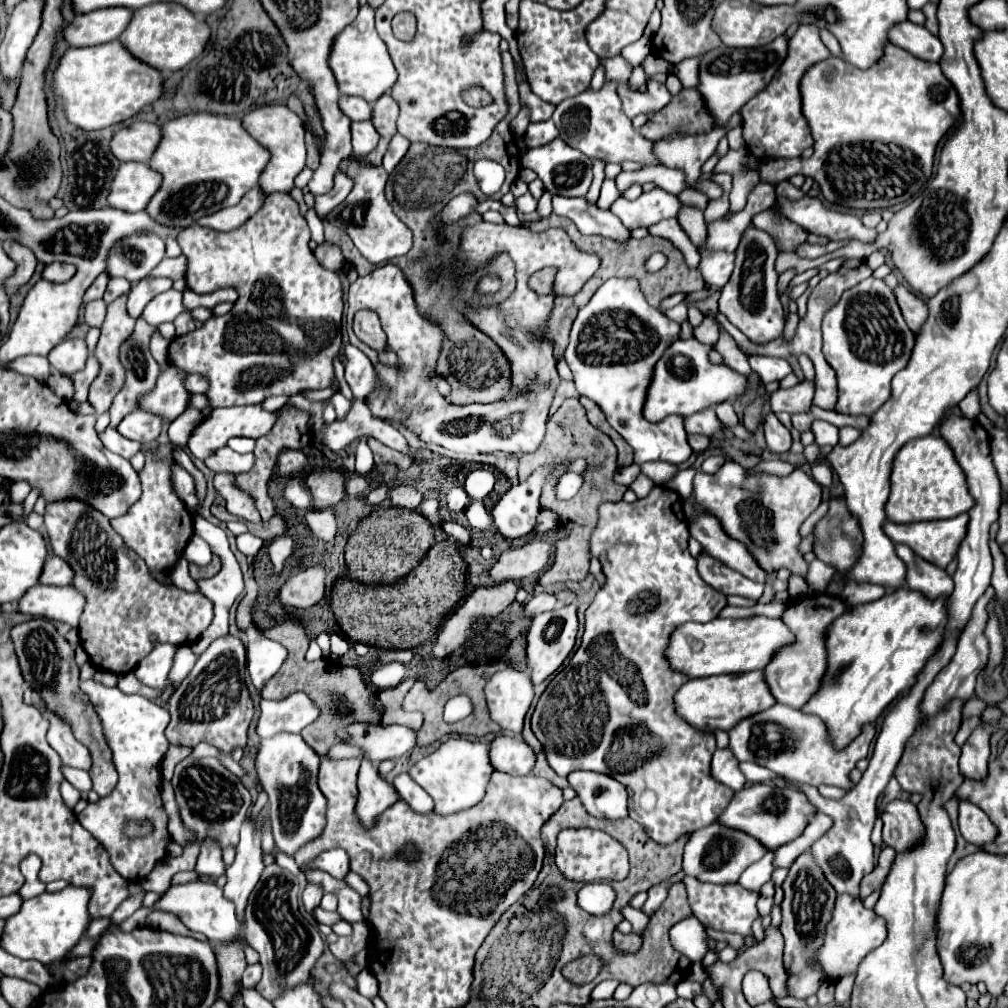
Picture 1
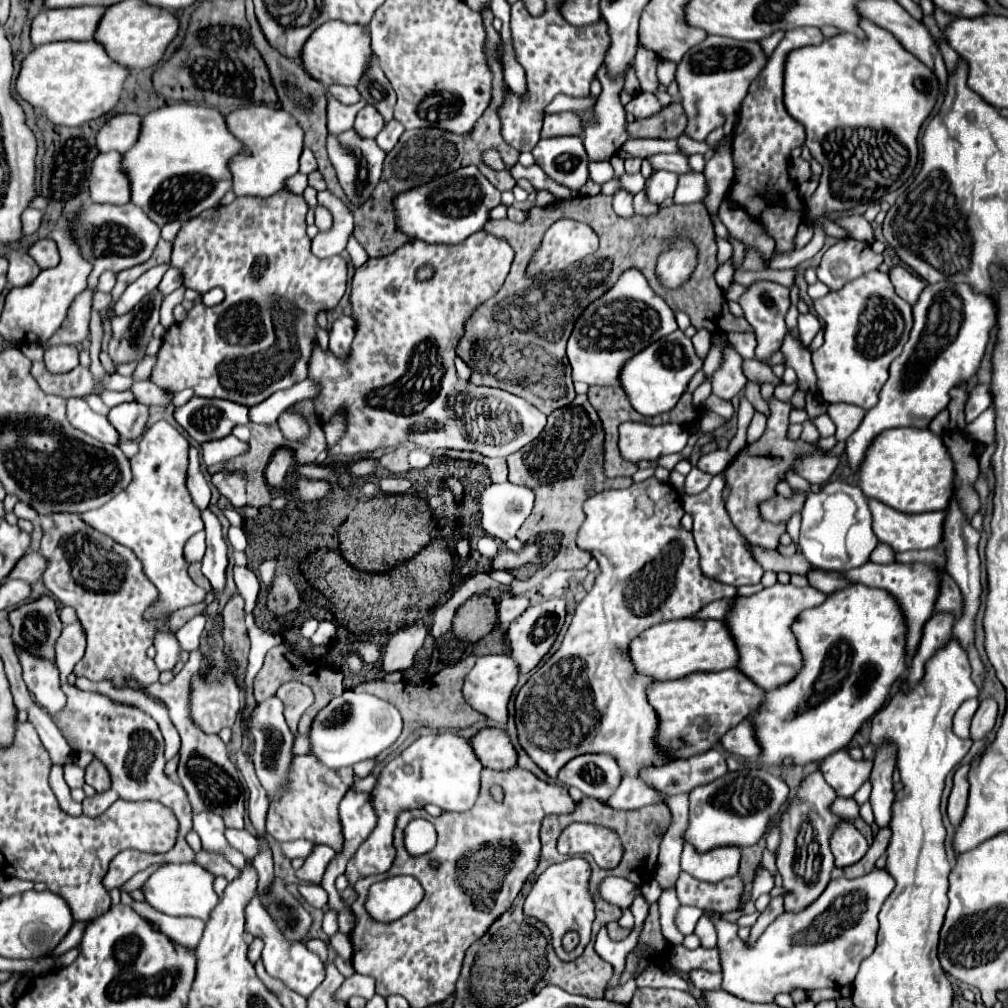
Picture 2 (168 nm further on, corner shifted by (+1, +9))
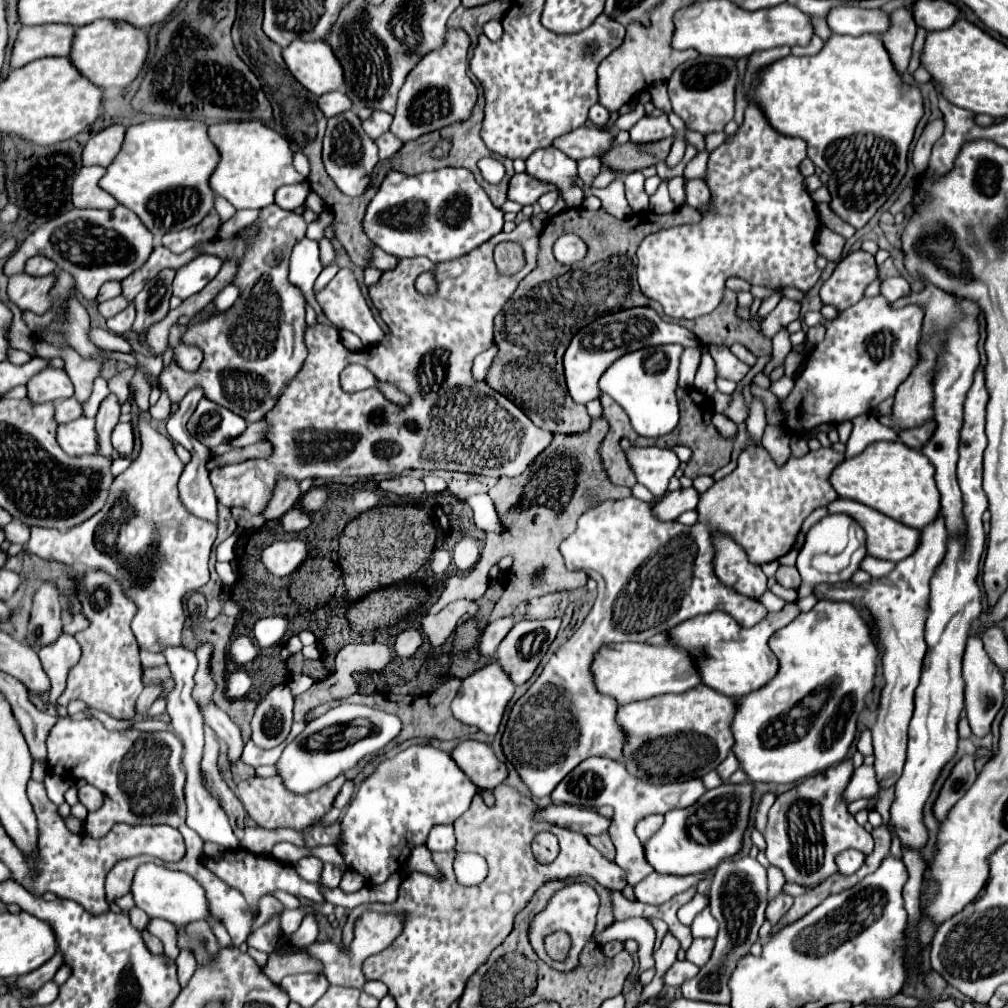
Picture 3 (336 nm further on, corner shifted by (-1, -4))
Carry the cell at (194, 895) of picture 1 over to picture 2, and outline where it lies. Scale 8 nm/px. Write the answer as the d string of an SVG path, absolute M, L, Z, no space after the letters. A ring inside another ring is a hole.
M162 864L150 878L144 882L142 892L146 902L168 916L194 916L200 920L208 920L214 906L220 902L218 894L212 888L214 876L198 864Z

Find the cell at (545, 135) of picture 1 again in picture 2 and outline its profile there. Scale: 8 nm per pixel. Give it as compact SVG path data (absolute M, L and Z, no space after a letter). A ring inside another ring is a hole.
M562 112L562 114L546 114L542 138L552 136L582 136L582 120L574 112Z

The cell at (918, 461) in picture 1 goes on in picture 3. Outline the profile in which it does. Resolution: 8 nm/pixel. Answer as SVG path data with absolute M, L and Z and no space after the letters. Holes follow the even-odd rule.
M880 441L868 445L860 455L840 463L832 477L832 487L840 497L864 503L908 527L924 529L940 515L940 493L934 481L934 467L922 451L902 441Z

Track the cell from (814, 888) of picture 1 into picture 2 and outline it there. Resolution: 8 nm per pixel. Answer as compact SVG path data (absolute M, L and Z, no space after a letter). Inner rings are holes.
M816 770L800 782L798 798L790 798L788 804L786 804L786 810L780 814L780 822L778 822L780 846L776 848L776 866L778 866L778 872L784 878L784 894L782 896L784 896L784 908L786 910L802 910L802 906L808 906L810 902L814 902L814 898L818 898L818 894L822 894L822 890L830 882L830 872L834 870L830 836L832 836L834 828L844 820L830 810L834 800L836 800L836 792L826 784L826 780L822 778L822 772Z

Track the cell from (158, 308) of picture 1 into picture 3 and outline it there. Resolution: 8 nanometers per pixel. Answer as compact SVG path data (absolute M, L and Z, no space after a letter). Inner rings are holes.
M198 255L196 259L192 259L188 265L180 267L176 271L172 289L174 295L180 299L188 299L190 295L202 291L220 271L222 259L214 257L214 255Z

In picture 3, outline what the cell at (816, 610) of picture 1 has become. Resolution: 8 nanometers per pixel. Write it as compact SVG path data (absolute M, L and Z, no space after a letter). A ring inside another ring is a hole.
M786 603L782 611L768 613L756 627L746 629L746 627L740 627L740 623L736 623L736 619L732 619L728 613L712 611L712 613L688 619L682 625L674 627L670 631L670 637L676 645L688 647L690 651L694 651L702 681L708 687L728 697L744 697L768 685L776 677L778 659L776 655L772 655L772 649L768 647L768 639L776 633L776 629L782 629L800 613L802 611L796 603Z

